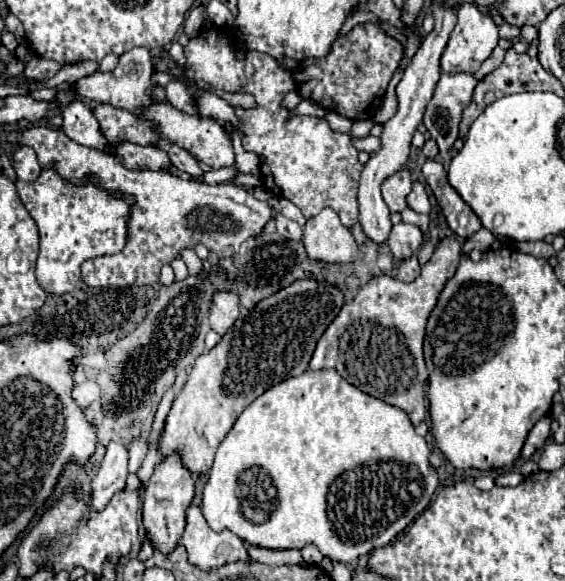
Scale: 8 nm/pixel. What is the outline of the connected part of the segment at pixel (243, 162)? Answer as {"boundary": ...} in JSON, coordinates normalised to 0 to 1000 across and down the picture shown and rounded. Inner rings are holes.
{"boundary":[[[405,224],[405,238],[412,244],[412,258],[419,262],[419,293],[423,293],[423,299],[458,303],[458,269],[448,265],[448,262],[437,262],[427,251],[427,234],[416,224]]]}

